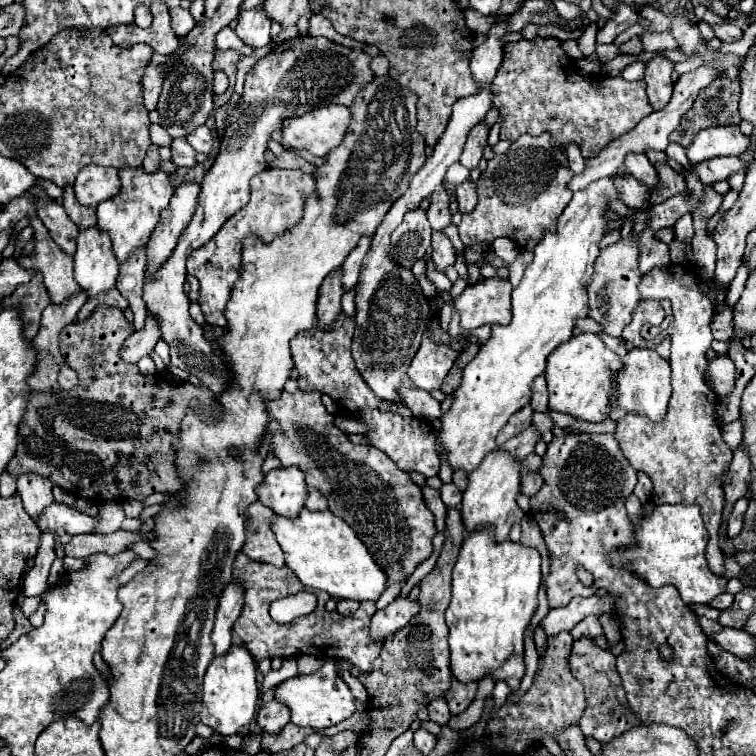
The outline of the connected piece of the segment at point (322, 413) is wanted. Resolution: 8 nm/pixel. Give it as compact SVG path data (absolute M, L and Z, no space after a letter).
M282 390L280 398L264 402L268 412L266 430L272 434L270 452L282 466L300 468L306 484L328 496L330 510L338 518L344 518L366 544L372 558L382 568L388 568L388 582L398 582L432 554L434 516L422 500L422 488L378 448L352 444L334 426L334 416L326 412L320 396L320 392Z

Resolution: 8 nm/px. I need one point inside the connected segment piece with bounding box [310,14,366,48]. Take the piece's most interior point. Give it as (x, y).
(318, 26)

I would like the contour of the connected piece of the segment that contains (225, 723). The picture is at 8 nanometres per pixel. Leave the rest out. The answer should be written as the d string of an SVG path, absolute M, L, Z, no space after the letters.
M232 646L222 658L214 658L204 676L202 710L200 720L208 724L214 732L222 736L238 734L240 728L248 726L258 708L258 684L256 684L256 664L244 646Z

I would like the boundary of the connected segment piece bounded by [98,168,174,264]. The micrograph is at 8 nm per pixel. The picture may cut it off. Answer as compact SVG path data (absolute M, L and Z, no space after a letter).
M122 168L120 170L122 190L118 196L98 204L98 230L110 234L112 250L120 264L124 264L138 248L146 246L152 230L158 224L160 212L168 206L174 190L170 178L164 172L146 174L142 168Z

